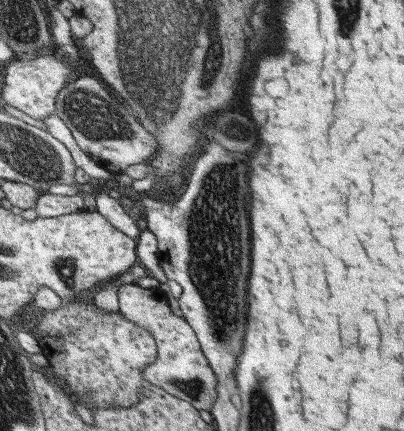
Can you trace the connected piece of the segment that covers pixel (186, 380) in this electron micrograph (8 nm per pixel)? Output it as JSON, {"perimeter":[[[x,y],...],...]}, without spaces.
{"perimeter":[[[123,284],[117,291],[120,311],[131,321],[147,328],[155,339],[155,360],[144,370],[147,385],[161,387],[188,402],[200,412],[207,412],[216,400],[216,374],[201,354],[200,342],[188,322],[175,316],[167,306],[168,295],[162,288],[143,288]]]}

